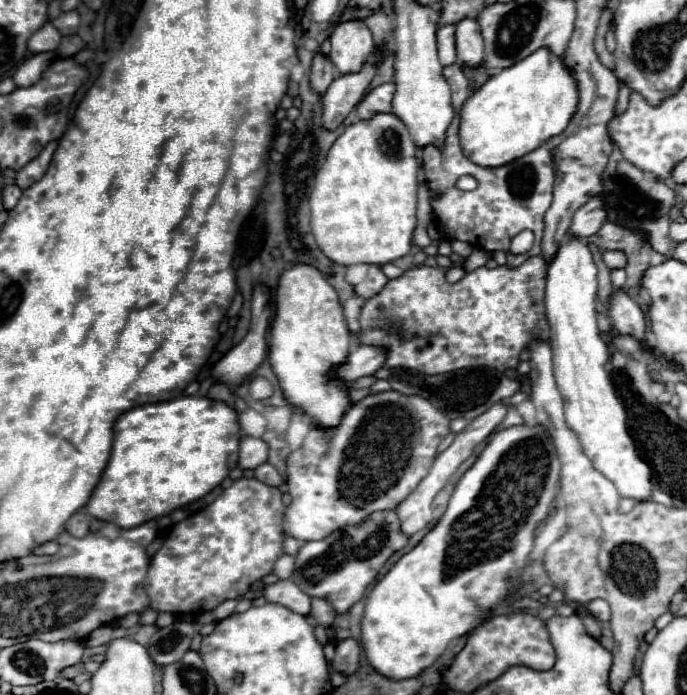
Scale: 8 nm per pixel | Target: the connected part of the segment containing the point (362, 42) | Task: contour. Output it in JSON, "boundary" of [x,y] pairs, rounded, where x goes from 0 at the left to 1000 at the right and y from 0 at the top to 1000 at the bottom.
{"boundary":[[[507,29],[486,40],[480,86],[498,106],[521,104],[544,75],[544,55],[527,29]]]}

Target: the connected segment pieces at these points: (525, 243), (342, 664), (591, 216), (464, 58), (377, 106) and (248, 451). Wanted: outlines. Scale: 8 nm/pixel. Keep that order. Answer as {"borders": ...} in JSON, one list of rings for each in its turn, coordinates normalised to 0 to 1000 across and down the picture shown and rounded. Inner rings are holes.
{"borders":[[[[763,331],[763,334],[757,334],[754,340],[748,340],[745,354],[742,354],[742,363],[745,363],[745,365],[769,363],[769,360],[774,357],[774,348],[777,348],[777,337],[774,337],[771,331]]],[[[507,918],[507,921],[492,924],[489,947],[483,950],[483,961],[501,973],[509,973],[521,964],[521,950],[524,950],[524,929],[518,921]]],[[[865,282],[859,291],[853,291],[836,308],[830,337],[844,340],[844,342],[856,342],[856,340],[868,337],[879,319],[882,319],[882,299],[876,299],[876,282]]],[[[675,26],[664,35],[664,81],[678,95],[699,95],[705,89],[705,60],[690,26]]],[[[562,118],[539,129],[527,147],[518,153],[518,164],[524,173],[536,173],[539,167],[571,161],[571,141],[574,141],[574,118]]],[[[352,627],[349,633],[349,659],[346,659],[346,671],[349,673],[373,673],[378,668],[384,668],[390,659],[390,642],[381,630],[370,630],[370,627]]]]}

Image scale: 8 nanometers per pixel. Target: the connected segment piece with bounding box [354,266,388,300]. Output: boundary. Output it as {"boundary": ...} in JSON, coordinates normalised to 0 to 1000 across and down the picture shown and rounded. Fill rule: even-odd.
{"boundary":[[[539,383],[533,403],[524,406],[524,409],[518,409],[518,412],[515,412],[515,420],[518,420],[521,426],[527,426],[530,432],[536,432],[539,426],[550,423],[562,406],[565,406],[565,400],[556,394],[556,388],[553,388],[550,383]]]}

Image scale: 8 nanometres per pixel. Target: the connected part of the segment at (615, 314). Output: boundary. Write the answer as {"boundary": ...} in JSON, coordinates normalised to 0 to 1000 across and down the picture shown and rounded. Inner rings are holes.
{"boundary":[[[908,414],[894,417],[888,423],[885,455],[888,455],[900,481],[914,481],[926,492],[937,492],[937,472],[940,472],[937,452]]]}

